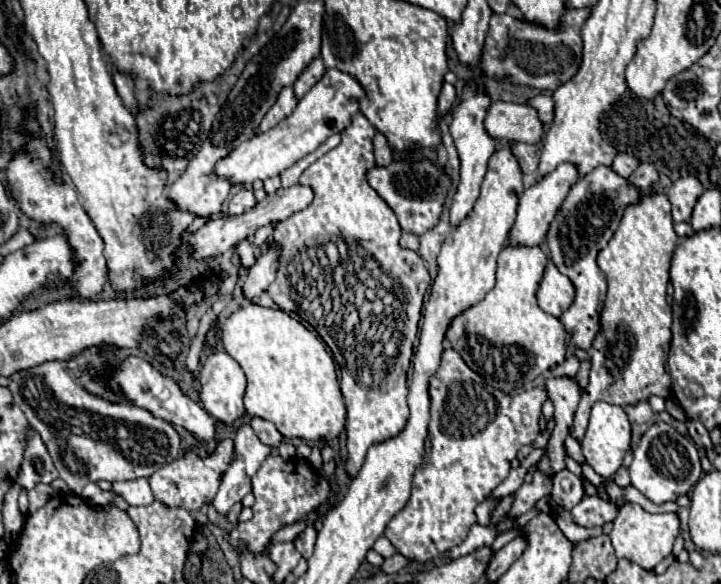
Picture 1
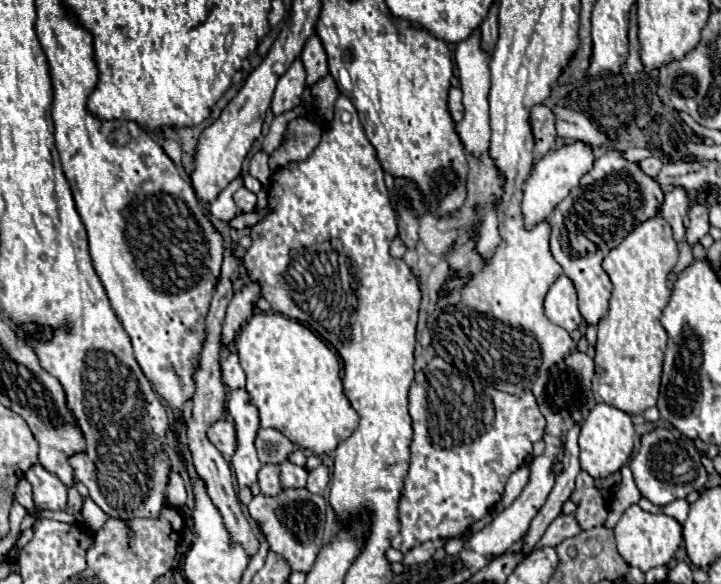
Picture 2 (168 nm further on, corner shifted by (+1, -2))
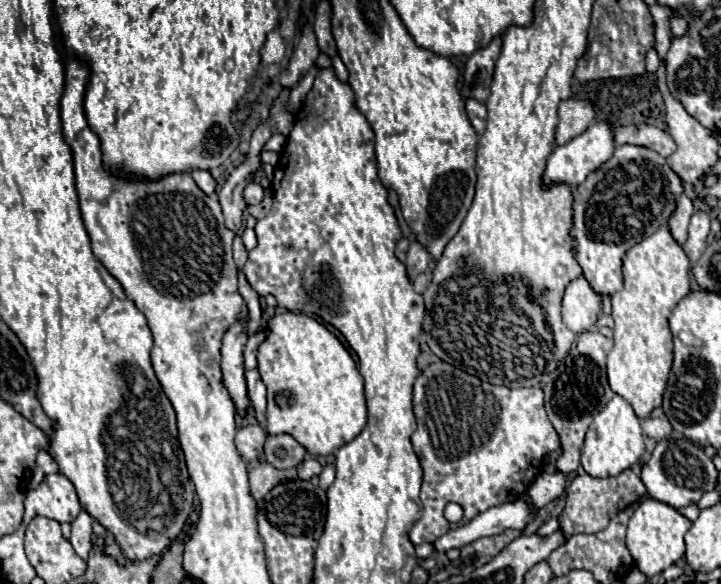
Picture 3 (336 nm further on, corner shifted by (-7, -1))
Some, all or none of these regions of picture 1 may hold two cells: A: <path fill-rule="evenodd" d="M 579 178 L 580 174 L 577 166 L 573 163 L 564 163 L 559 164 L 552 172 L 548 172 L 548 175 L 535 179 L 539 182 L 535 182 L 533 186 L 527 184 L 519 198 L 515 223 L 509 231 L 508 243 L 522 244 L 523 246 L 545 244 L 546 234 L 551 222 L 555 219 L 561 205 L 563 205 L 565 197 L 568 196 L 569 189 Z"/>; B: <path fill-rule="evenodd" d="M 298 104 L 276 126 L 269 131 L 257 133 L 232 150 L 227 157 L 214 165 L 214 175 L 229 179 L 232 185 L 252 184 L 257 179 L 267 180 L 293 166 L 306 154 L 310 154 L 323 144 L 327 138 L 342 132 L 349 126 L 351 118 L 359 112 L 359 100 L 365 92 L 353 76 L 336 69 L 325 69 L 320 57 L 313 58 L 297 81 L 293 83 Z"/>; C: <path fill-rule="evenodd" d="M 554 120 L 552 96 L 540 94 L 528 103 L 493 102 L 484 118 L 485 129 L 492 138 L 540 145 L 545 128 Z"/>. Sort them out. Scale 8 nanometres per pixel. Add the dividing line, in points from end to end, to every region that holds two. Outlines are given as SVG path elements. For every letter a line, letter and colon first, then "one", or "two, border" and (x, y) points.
A: one
B: two, border (326, 69), (321, 77), (298, 99)
C: two, border (527, 103), (537, 111), (537, 115), (545, 127)

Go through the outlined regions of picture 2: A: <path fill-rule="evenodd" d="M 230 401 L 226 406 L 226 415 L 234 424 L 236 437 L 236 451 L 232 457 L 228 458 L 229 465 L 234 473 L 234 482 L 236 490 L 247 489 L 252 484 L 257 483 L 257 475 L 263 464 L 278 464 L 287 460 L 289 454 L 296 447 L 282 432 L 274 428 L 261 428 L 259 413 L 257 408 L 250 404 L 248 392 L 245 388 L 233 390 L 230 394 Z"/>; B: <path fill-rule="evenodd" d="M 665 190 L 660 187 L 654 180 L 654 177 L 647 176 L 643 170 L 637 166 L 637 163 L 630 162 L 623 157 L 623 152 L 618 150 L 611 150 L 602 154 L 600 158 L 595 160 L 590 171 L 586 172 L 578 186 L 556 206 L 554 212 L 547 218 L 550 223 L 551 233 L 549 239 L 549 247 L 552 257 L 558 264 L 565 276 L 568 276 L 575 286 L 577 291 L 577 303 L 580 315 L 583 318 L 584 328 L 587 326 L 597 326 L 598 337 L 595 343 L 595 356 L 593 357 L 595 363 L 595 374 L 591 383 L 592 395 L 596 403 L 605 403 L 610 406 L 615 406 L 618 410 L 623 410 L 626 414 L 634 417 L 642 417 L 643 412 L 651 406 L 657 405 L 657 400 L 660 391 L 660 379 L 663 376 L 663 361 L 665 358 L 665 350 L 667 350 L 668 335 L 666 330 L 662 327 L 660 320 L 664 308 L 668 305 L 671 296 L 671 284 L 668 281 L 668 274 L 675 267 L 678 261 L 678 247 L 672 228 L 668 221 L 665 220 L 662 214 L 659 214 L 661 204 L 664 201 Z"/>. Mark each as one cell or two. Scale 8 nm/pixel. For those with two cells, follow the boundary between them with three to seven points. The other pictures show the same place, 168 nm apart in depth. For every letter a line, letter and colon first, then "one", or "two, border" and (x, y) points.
A: two, border (260, 427), (255, 433), (254, 446), (257, 458), (261, 464)
B: two, border (658, 213), (638, 223), (603, 258), (600, 264), (612, 288), (607, 313), (597, 325)

